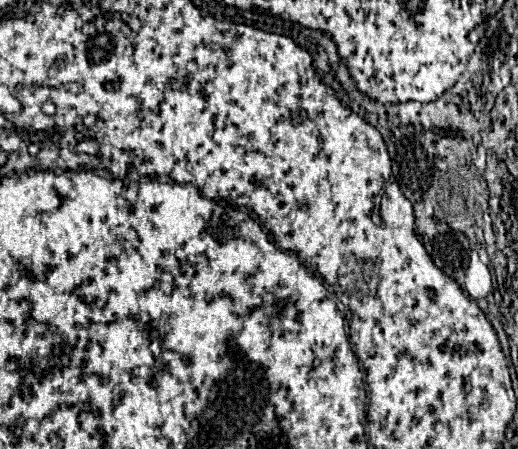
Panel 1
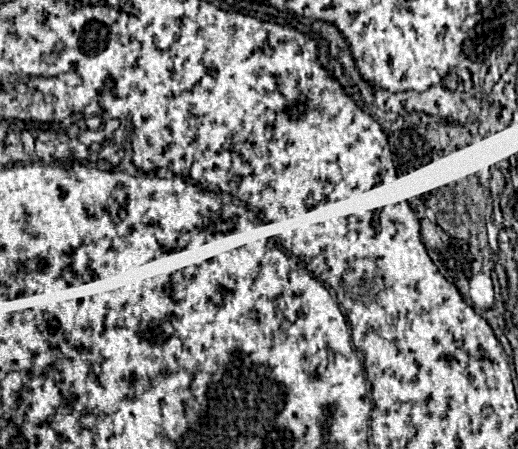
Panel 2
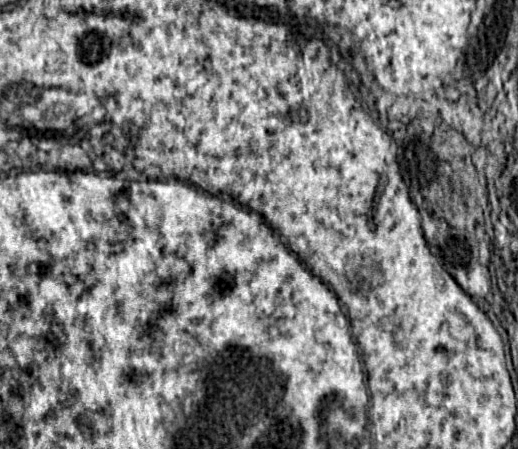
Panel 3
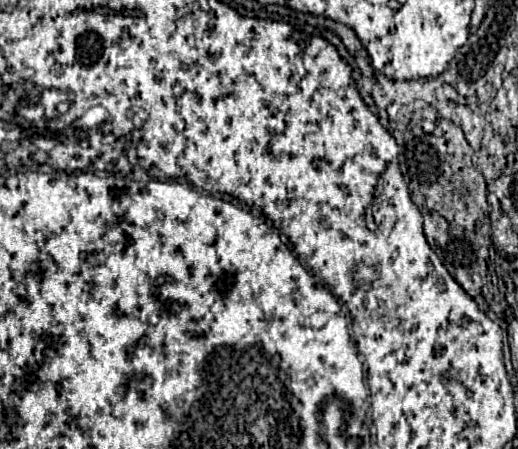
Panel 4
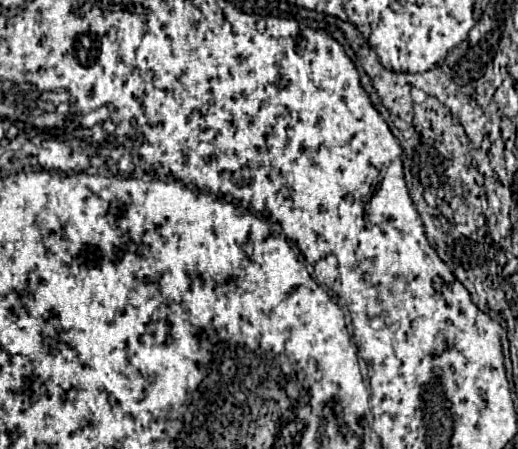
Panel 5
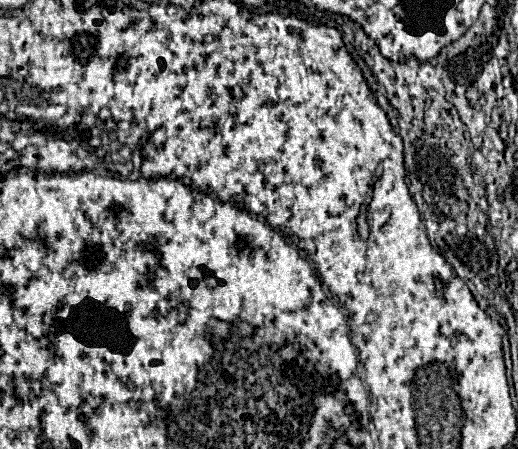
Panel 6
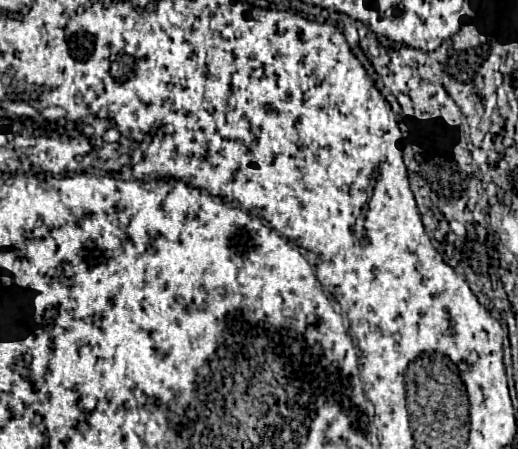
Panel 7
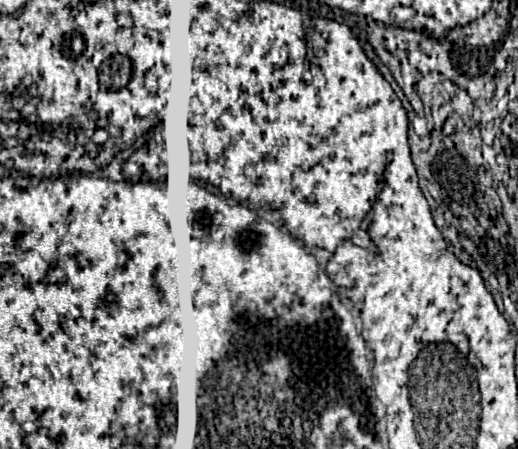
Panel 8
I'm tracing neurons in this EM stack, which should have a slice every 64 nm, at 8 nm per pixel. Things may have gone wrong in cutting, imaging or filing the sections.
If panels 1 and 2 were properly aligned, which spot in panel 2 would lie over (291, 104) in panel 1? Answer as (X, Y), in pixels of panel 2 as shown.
(289, 98)

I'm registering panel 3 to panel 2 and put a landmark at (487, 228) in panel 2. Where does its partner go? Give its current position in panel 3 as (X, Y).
(484, 218)

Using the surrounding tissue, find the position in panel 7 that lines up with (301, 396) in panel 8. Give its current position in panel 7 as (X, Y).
(291, 397)

